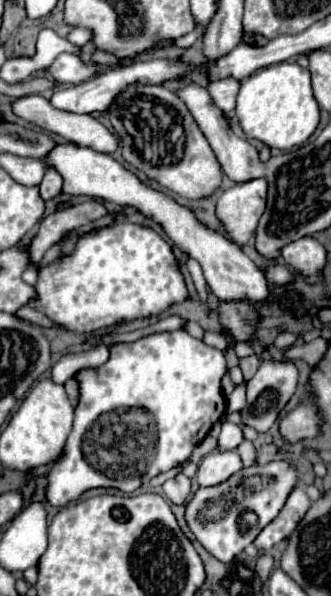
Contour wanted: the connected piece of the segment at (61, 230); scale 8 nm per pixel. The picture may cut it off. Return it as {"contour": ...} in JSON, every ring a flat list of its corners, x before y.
{"contour":[[86,200,82,204,74,204,66,210,58,210,46,218,42,218,40,226,38,226,38,232,36,236,32,238,30,242,30,256,32,256,32,262,38,264,44,256,44,252,56,244,64,234,68,234,70,230,82,226,82,224,88,224,96,218,102,218,106,216,108,210,96,202,96,200]]}

